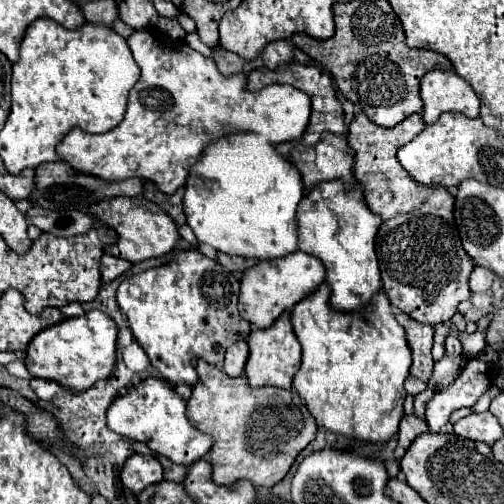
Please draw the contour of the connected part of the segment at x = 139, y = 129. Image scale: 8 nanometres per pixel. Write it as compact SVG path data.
M137 30L129 40L129 48L137 66L141 68L141 78L129 92L125 118L105 134L87 134L79 128L73 128L59 144L59 156L69 162L75 170L85 174L95 174L103 180L125 180L125 178L145 178L159 186L161 192L173 194L177 188L185 186L191 168L197 164L201 154L207 150L211 142L217 142L225 136L239 132L253 132L263 136L271 144L295 142L303 136L309 116L311 116L311 100L305 92L299 92L293 86L285 84L269 84L257 92L247 90L247 76L223 76L217 70L213 58L205 58L195 52L185 42L169 42L159 38L163 34L155 30Z

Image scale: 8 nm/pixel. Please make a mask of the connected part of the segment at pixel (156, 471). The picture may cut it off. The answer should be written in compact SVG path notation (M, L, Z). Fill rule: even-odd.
M133 454L121 468L119 476L127 490L139 494L143 488L151 484L159 484L163 480L163 468L155 456Z

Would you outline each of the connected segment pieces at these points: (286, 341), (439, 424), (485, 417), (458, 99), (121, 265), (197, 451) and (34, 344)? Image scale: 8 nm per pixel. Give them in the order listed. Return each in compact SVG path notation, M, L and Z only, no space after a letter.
M283 312L283 316L267 330L253 330L247 338L249 342L249 360L245 366L245 376L251 384L251 388L263 388L263 386L277 386L277 388L291 388L291 380L301 364L301 344L297 336L293 334L289 312Z
M479 356L471 358L457 380L433 394L425 408L425 420L431 432L441 432L449 416L465 406L473 406L491 386L493 370Z
M481 412L481 414L469 414L459 422L455 422L455 434L461 438L493 446L503 436L503 428L499 426L497 418L491 412Z
M431 70L421 80L423 120L433 124L443 112L461 112L469 118L479 116L479 98L473 88L451 70Z
M105 254L101 258L101 280L107 284L107 282L123 276L129 268L131 268L131 262L127 262L123 258L115 258L111 254Z
M147 378L125 396L119 396L107 410L107 426L127 440L147 444L159 456L165 456L181 466L191 466L193 462L205 458L213 446L213 438L197 430L187 418L185 402L165 380L159 378Z
M89 310L79 318L65 318L61 324L45 328L27 346L25 366L35 378L55 380L71 392L83 392L99 380L115 374L117 328L115 322L99 310Z

